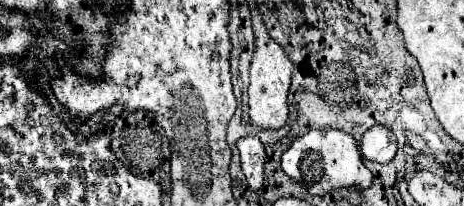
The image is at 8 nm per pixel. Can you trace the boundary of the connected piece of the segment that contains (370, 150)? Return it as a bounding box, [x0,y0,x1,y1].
[361,126,397,164]

